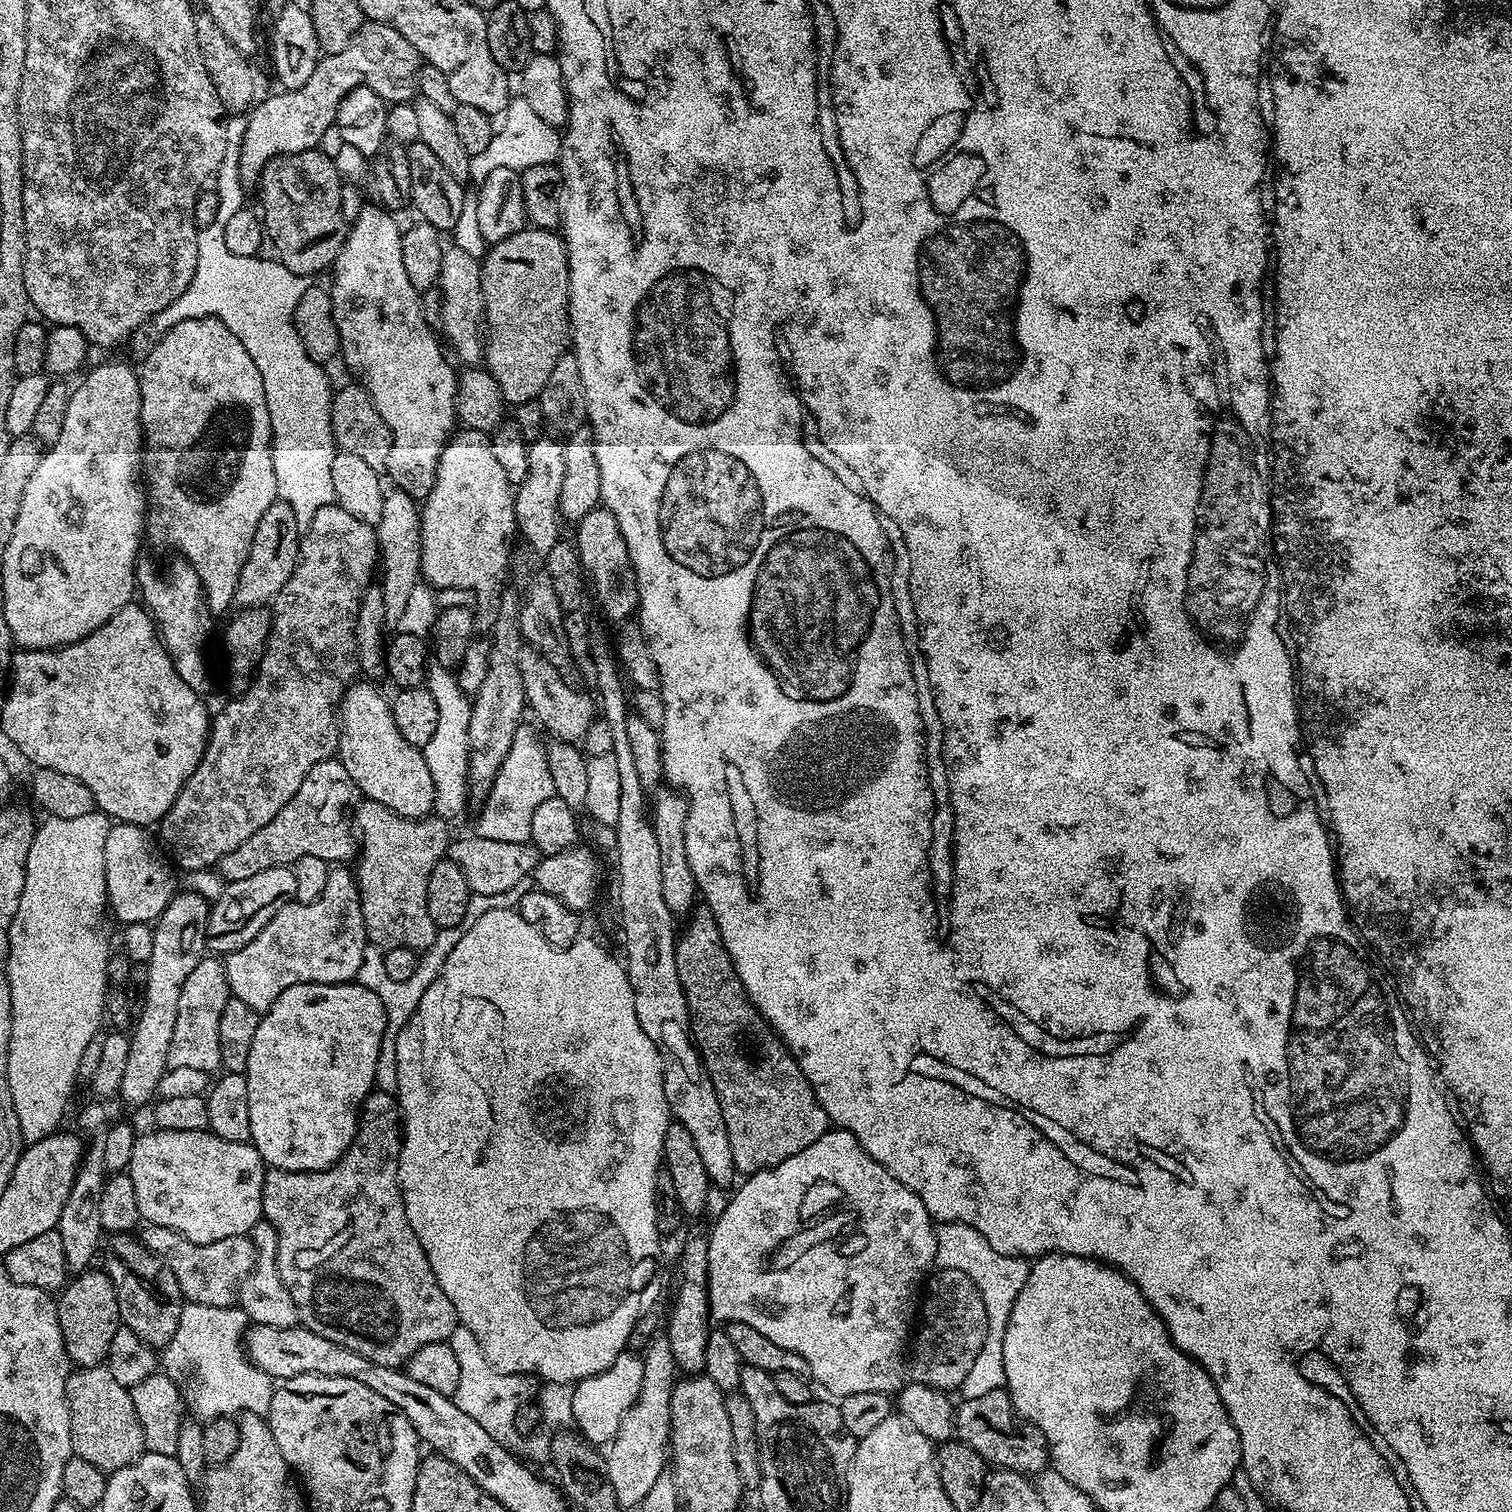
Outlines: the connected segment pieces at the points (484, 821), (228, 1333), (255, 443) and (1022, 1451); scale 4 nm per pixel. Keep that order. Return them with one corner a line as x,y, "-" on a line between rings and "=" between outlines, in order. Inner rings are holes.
522,726
514,734
510,754
506,754
506,762
502,762
487,798
479,805
480,817
476,820
475,835
494,838
494,842
529,843
530,818
534,818
534,810
538,810
539,804
553,794
554,781
550,779
544,744
536,737
534,729
=
185,1303
182,1314
178,1318
178,1330
174,1330
174,1338
170,1338
170,1342
162,1349
158,1356
158,1364
165,1376
169,1376
171,1380
177,1382
183,1381
183,1376
192,1376
192,1400
190,1396
190,1406
196,1410
197,1414
201,1416
201,1421
207,1422
216,1420
219,1416
231,1416
233,1418
239,1417
246,1412
253,1412
262,1417
267,1417
270,1410
270,1398
274,1391
273,1377
266,1375
262,1370
258,1370
258,1366
254,1366
252,1361
248,1359
248,1354
244,1350
244,1337
250,1327
248,1316
238,1306
230,1308
219,1308
218,1306
202,1306
201,1304
=
207,316
201,320
178,322
150,352
150,356
139,365
140,377
140,426
142,429
142,480
146,485
146,536
156,544
169,544
180,551
179,555
192,565
198,574
200,584
204,587
204,597
208,600
208,608
213,614
220,614
233,607
234,590
238,590
238,574
242,574
242,566
250,554
250,542
254,542
254,530
258,530
258,522
262,522
262,514
270,510
276,501
276,479
274,478
274,462
272,461
272,427
270,412
266,410
266,390
262,386
262,374
258,374
258,366
254,366
254,358
246,354
246,346
221,320
215,316
=
1004,1388
992,1390
982,1398
961,1399
955,1405
954,1415
955,1439
974,1449
989,1465
1021,1474
1039,1474
1049,1467
1048,1440
1038,1426
1017,1414

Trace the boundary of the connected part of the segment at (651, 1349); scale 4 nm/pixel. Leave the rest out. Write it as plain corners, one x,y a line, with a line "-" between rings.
663,1326
654,1333
648,1347
642,1352
642,1359
642,1390
638,1390
638,1398
630,1410
622,1414
616,1435
603,1453
606,1474
610,1478
610,1486
614,1486
616,1503
624,1510
639,1506
642,1498
650,1494
654,1482
658,1482
666,1470
666,1449
670,1444
670,1394
678,1379
667,1327

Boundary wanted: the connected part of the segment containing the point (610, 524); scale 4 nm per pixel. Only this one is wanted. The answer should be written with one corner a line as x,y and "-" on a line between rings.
603,506
590,510
586,518
575,525
574,543
576,553
580,555
580,564
584,567
590,592
596,595
596,604
608,620
623,622
637,611
640,603
636,575
630,562
630,550
626,550
626,538
618,530
618,518
609,508

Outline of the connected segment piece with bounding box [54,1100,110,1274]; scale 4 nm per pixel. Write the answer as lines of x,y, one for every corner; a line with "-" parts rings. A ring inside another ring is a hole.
93,1100
94,1102
86,1103
80,1110
78,1116
77,1129
81,1135
87,1140
86,1151
83,1158
80,1160
78,1166
78,1174
74,1178
74,1186
70,1186
70,1194
66,1198
66,1206
62,1206
62,1218
58,1218
55,1232
62,1238
62,1251
66,1254
66,1266
69,1273
79,1274
81,1272
89,1271
93,1267
92,1259
97,1259
98,1253
102,1248
102,1239
105,1235
105,1230
102,1226
102,1221
99,1218
99,1207
102,1201
102,1192
104,1183
106,1181
107,1168
103,1162
103,1140
107,1136
110,1127
110,1119
108,1120
108,1110
100,1100

